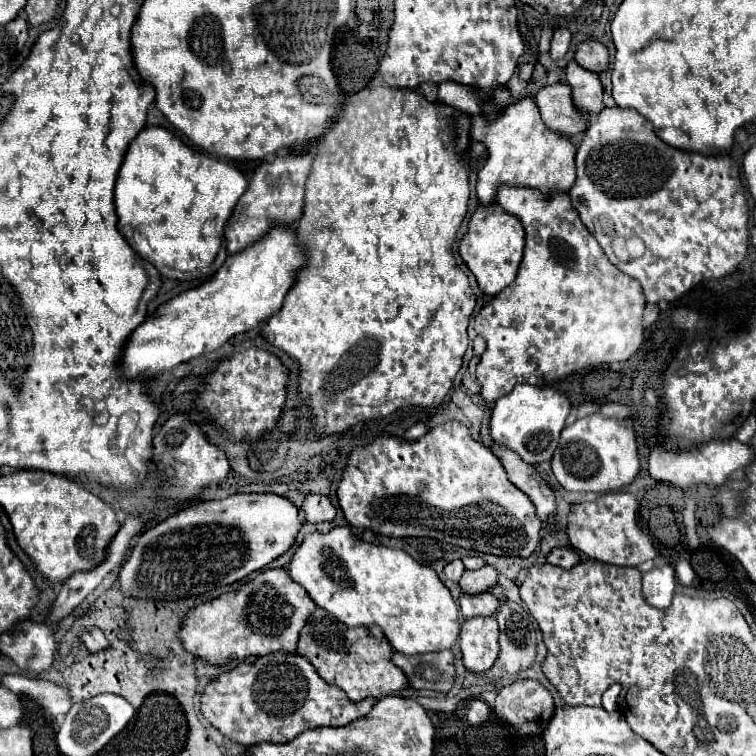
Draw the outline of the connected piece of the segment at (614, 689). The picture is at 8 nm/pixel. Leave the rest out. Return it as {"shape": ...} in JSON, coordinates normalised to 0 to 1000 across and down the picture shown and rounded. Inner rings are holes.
{"shape":[[[810,906],[796,922],[796,935],[802,940],[815,940],[817,938],[817,919],[820,919],[820,906]]]}

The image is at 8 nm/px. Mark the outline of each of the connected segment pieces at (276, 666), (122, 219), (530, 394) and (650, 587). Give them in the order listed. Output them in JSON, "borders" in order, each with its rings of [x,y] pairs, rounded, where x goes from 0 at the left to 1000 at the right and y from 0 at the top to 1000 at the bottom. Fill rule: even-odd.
{"borders":[[[[368,861],[336,877],[317,877],[283,898],[267,917],[267,946],[302,978],[331,988],[347,980],[381,983],[415,962],[452,962],[484,946],[495,930],[492,922],[476,930],[463,927],[450,909],[434,906],[399,866]]],[[[190,168],[169,192],[151,250],[156,306],[212,364],[270,372],[299,345],[296,298],[328,237],[315,222],[249,194],[217,168]]],[[[698,507],[683,509],[683,515],[677,515],[672,522],[661,525],[653,533],[648,554],[648,578],[683,597],[701,615],[728,610],[754,541],[754,530],[730,512],[706,512]]],[[[868,747],[857,758],[849,758],[849,784],[852,792],[868,806],[881,806],[889,798],[894,776],[894,761],[889,747]]]]}

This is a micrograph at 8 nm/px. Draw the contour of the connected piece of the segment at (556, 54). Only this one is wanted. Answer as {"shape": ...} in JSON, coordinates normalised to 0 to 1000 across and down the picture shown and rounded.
{"shape":[[[741,36],[733,41],[733,49],[730,49],[730,62],[728,62],[728,75],[730,78],[741,78],[749,73],[751,62],[754,62],[754,41],[749,36]]]}

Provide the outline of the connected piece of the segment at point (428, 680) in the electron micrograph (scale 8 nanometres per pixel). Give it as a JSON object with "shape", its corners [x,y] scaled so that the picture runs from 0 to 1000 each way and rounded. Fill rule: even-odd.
{"shape":[[[598,861],[561,864],[550,869],[521,864],[519,874],[521,880],[534,885],[548,911],[569,911],[590,919],[603,903],[603,882]]]}

